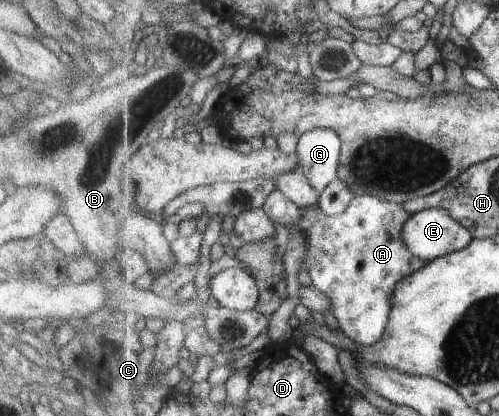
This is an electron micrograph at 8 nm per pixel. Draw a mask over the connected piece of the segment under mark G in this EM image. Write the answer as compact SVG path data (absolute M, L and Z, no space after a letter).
M317 127L299 137L297 143L297 156L299 156L299 168L297 172L305 174L311 184L321 192L319 196L327 190L327 186L338 177L340 167L341 138L333 130Z

